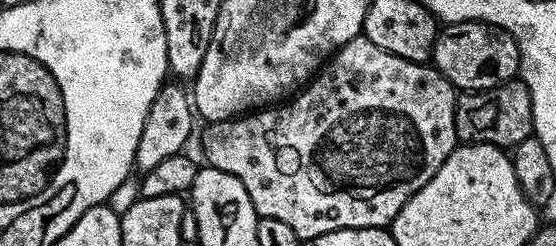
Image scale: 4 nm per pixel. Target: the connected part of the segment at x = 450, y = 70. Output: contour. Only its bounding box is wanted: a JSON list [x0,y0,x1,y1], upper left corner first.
[433,23,520,92]

